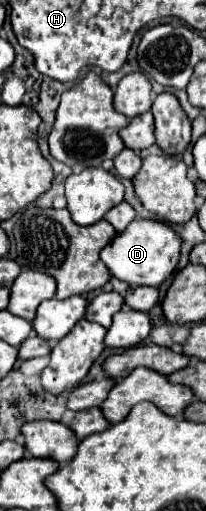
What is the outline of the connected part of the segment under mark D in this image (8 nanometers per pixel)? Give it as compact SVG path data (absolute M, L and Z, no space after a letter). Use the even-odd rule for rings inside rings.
M135 219L133 223L129 223L125 231L117 233L109 245L105 245L105 249L101 251L101 261L107 265L113 277L129 283L131 287L137 285L159 287L175 271L179 261L179 249L181 239L167 223Z

